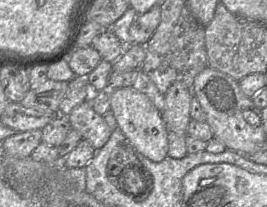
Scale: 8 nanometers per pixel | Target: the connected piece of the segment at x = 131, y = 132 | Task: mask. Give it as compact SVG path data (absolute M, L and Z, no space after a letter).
M133 86L109 91L110 108L117 121L117 126L124 134L126 141L140 155L153 162L161 162L167 156L168 130L161 113L151 100Z

